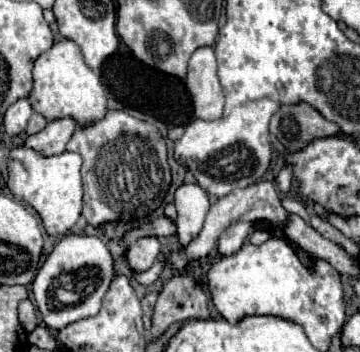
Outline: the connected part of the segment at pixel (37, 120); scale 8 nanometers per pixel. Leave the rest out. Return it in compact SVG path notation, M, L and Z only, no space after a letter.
M33 113L31 115L31 121L27 123L27 129L25 129L25 133L27 135L33 135L33 133L39 133L43 127L47 125L47 121L45 121L45 117L41 117L39 113Z

